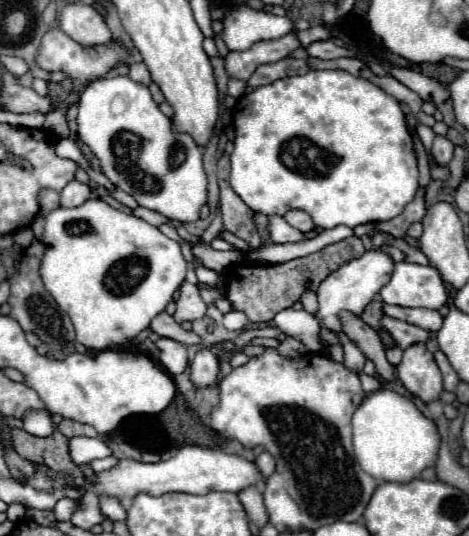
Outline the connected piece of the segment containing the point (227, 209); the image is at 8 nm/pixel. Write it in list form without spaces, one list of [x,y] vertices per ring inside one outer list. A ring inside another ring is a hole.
[[[224,154],[218,160],[220,210],[222,210],[224,230],[228,230],[228,232],[236,234],[238,238],[242,238],[244,242],[248,242],[250,248],[258,248],[258,246],[262,246],[262,240],[258,238],[258,234],[254,230],[254,222],[252,222],[254,212],[242,202],[242,198],[238,198],[238,194],[234,194],[228,178],[230,178],[230,158],[228,158],[228,154]]]

